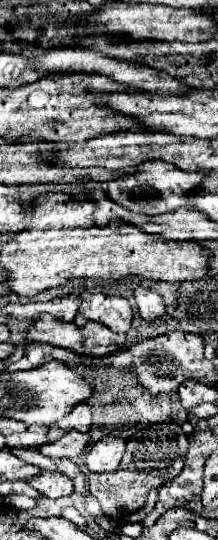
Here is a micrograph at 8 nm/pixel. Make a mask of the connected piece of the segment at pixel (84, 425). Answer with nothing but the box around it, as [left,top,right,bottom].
[48,403,94,441]

